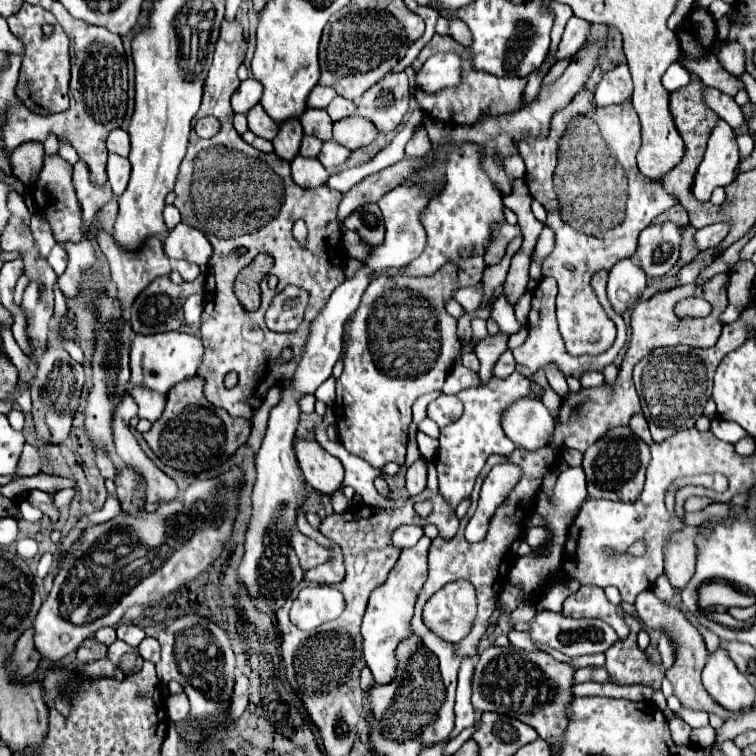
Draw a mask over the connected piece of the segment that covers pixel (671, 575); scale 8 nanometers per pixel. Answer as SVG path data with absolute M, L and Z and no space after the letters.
M683 527L665 545L665 575L675 589L683 589L695 573L695 531L697 527Z

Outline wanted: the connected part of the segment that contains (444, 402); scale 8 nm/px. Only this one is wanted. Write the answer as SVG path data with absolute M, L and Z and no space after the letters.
M441 395L435 401L431 401L427 409L429 419L433 419L439 427L445 427L457 421L461 413L463 413L463 403L455 395Z

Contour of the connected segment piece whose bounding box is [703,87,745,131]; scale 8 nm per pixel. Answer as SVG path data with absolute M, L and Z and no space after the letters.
M703 87L703 93L705 93L705 103L719 117L723 117L735 131L745 123L745 115L741 113L741 107L735 103L733 97L729 97L717 89L711 89L711 87Z

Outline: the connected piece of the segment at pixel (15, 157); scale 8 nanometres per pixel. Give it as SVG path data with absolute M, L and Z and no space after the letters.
M23 143L11 153L11 169L13 175L25 185L33 187L33 181L37 181L37 173L41 173L43 165L43 145L41 143Z

